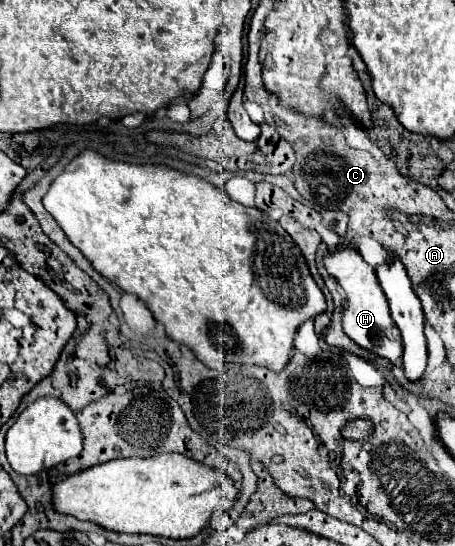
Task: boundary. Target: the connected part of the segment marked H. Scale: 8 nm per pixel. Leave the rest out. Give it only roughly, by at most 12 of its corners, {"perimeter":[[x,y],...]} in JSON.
{"perimeter":[[355,248],[327,250],[347,294],[345,334],[397,362],[403,354],[375,268]]}

